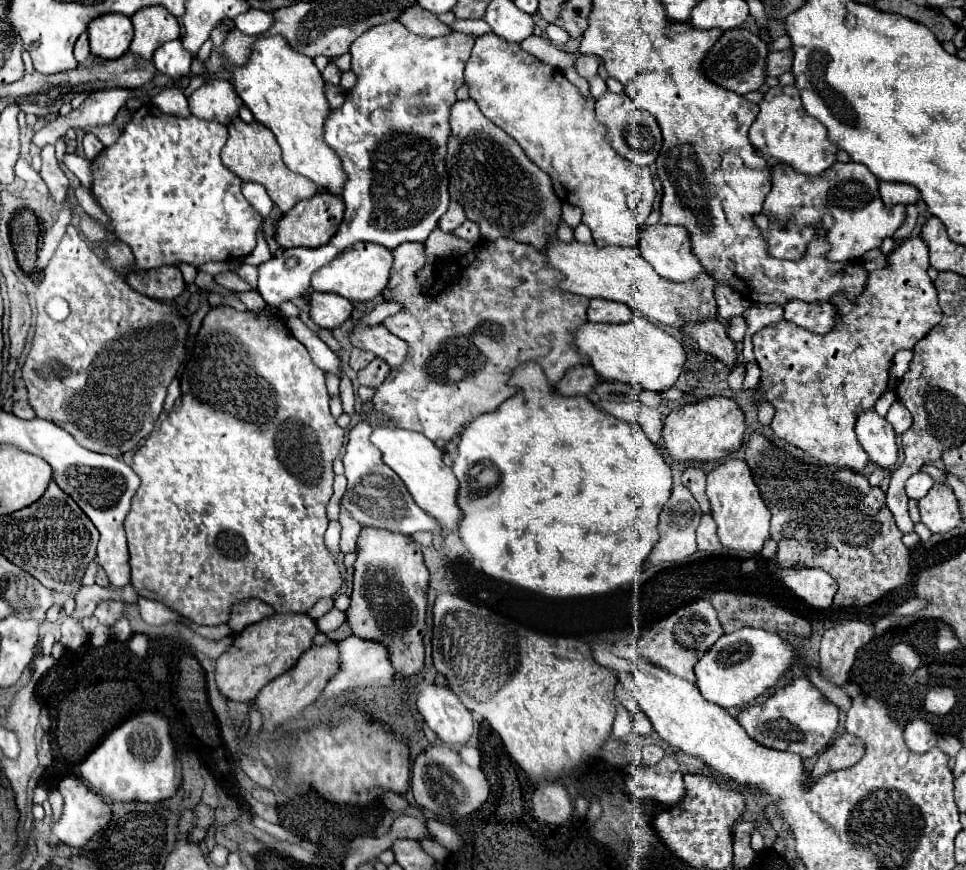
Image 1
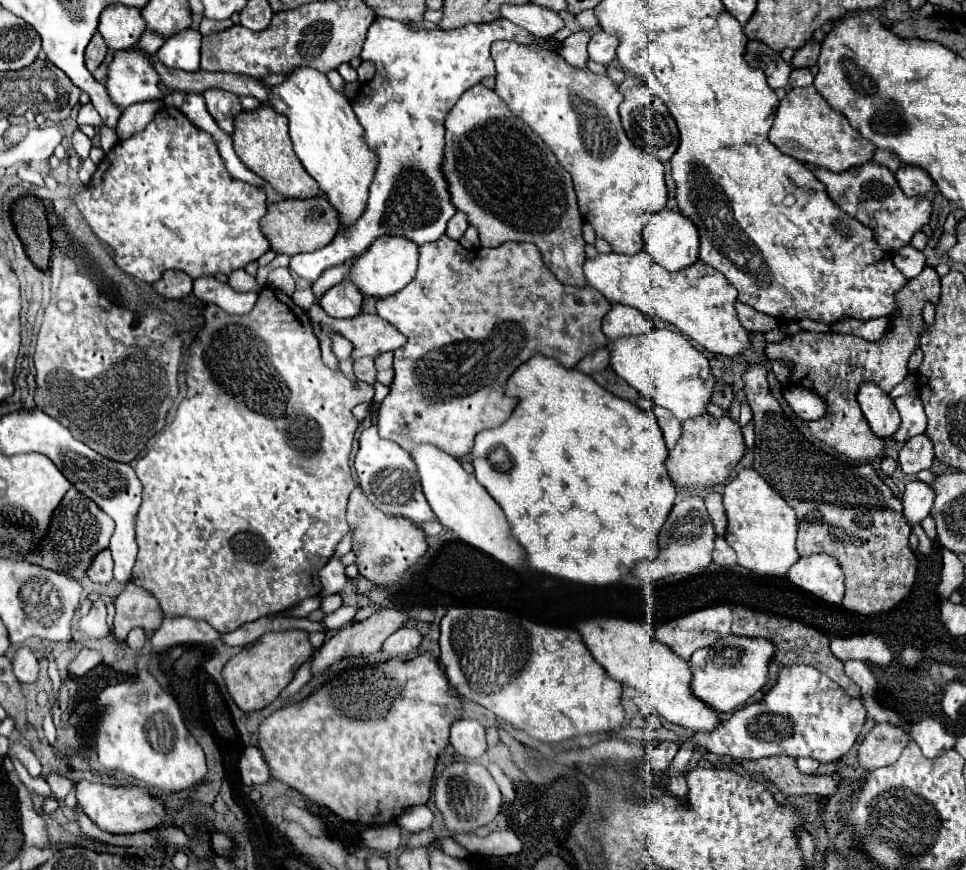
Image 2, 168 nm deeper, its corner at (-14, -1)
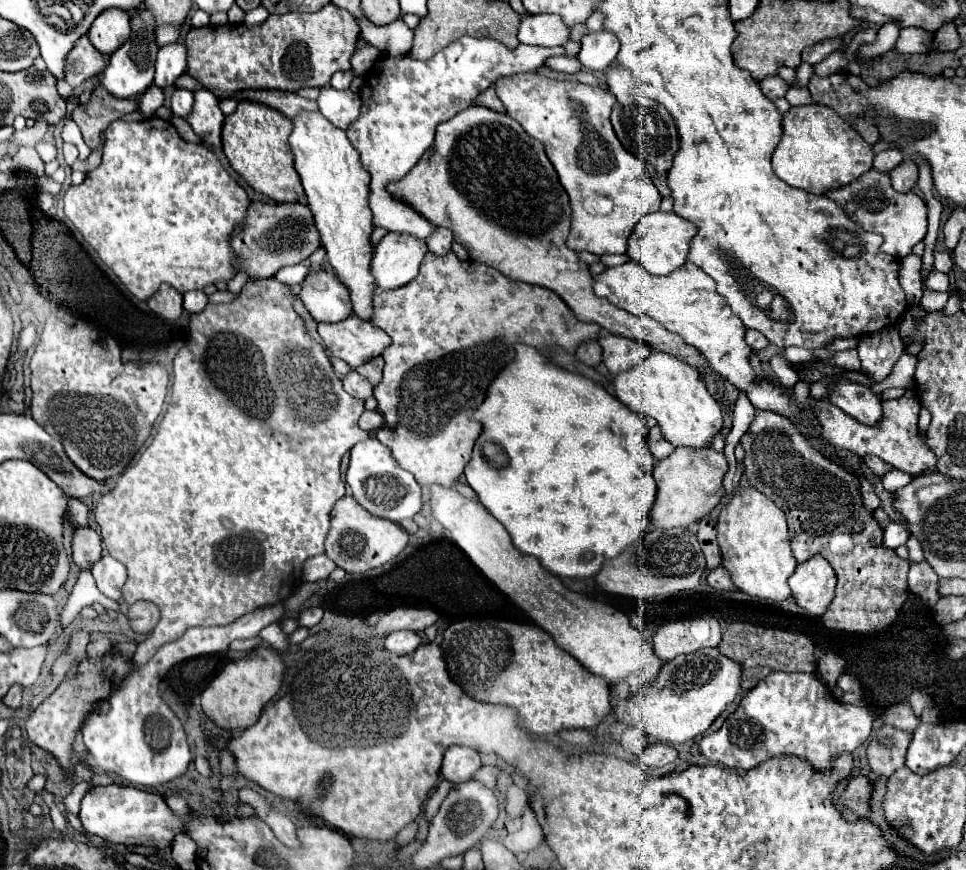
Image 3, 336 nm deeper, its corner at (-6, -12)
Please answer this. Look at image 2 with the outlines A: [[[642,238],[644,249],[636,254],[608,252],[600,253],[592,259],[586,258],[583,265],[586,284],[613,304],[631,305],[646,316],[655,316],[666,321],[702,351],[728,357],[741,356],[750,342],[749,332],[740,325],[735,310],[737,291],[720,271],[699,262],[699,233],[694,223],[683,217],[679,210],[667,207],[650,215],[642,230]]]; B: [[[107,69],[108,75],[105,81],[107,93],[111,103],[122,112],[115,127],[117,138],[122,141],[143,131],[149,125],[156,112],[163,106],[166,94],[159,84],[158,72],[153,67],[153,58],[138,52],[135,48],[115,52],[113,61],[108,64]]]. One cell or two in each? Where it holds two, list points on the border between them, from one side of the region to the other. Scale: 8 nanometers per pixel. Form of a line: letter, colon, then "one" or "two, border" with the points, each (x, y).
A: two, border (643, 250), (669, 271), (688, 268), (694, 262), (698, 262)
B: two, border (162, 102), (160, 100), (134, 102), (122, 112)

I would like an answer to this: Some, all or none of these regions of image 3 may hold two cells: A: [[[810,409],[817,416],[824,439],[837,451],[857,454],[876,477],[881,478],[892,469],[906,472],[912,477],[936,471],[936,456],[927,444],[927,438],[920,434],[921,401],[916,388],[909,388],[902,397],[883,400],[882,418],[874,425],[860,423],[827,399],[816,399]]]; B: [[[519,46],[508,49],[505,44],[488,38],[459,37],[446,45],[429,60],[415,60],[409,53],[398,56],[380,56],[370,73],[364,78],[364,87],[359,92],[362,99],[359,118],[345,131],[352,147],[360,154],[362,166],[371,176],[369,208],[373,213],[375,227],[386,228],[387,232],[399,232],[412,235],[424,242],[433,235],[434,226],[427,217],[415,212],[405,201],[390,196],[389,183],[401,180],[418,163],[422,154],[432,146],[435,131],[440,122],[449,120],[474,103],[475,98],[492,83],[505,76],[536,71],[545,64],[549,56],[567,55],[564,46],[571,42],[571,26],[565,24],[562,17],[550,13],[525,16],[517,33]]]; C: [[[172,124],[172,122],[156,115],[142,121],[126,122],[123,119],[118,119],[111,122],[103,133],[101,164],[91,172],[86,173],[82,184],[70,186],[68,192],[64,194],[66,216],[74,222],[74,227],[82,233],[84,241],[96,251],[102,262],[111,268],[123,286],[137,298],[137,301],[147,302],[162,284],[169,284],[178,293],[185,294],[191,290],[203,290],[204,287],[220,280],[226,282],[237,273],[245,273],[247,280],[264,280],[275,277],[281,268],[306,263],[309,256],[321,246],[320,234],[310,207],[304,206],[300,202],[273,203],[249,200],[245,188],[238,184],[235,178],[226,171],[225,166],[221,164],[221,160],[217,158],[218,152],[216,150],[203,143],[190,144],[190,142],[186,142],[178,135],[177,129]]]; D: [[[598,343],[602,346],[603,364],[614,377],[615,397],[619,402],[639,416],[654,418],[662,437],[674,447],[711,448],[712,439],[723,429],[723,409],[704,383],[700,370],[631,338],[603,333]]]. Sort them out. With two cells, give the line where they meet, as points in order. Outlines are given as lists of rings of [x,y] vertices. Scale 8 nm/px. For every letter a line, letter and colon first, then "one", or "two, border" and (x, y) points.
A: two, border (860, 457), (865, 454), (876, 455), (892, 468)
B: two, border (521, 43), (542, 45), (563, 47)
C: two, border (251, 201), (244, 217), (228, 237), (229, 248), (233, 254), (232, 265), (236, 273)
D: two, border (652, 350), (641, 361), (626, 371), (621, 371), (613, 376)

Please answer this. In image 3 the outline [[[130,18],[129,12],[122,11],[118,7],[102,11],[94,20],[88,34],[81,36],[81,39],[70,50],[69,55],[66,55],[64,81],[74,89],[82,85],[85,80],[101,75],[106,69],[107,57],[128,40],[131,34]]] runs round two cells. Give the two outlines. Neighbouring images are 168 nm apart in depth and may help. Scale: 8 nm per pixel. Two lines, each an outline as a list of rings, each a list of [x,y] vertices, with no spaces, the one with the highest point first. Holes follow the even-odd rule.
[[[112,7],[102,11],[88,31],[88,38],[105,57],[114,53],[131,34],[129,12]]]
[[[87,35],[74,44],[65,60],[64,81],[74,89],[82,85],[85,80],[101,75],[106,69],[107,57],[98,52]]]

